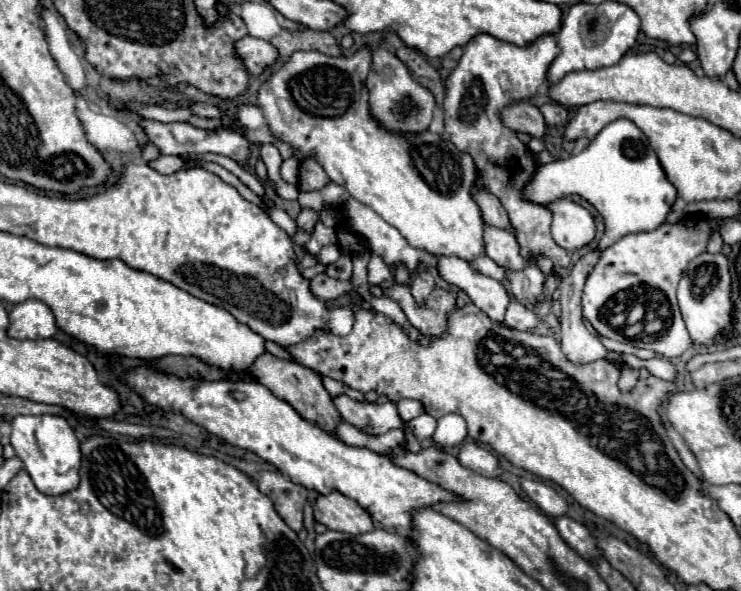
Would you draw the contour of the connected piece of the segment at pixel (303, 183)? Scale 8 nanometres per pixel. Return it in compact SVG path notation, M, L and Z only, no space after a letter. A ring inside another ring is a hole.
M306 157L300 161L300 173L298 173L300 191L322 191L328 183L330 177L324 173L322 165L314 157Z

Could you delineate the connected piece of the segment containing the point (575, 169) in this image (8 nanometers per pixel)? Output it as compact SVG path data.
M616 119L614 123L606 125L590 141L590 145L584 151L580 151L578 155L552 161L548 165L540 165L536 171L536 177L532 177L532 181L528 183L528 189L526 189L526 197L530 201L542 203L542 205L548 205L548 203L558 201L558 199L566 199L570 195L580 195L582 199L590 201L596 207L596 211L604 217L606 233L600 239L600 245L598 245L600 249L610 247L612 243L616 243L624 235L646 233L646 231L658 229L666 221L666 217L672 211L672 205L676 201L676 189L668 181L668 177L666 177L654 149L650 147L646 135L628 119Z

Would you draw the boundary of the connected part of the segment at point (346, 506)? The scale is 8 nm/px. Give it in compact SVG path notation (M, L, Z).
M320 495L314 505L314 519L326 525L330 531L342 531L350 535L360 535L374 531L374 523L366 509L362 509L356 501L340 495Z

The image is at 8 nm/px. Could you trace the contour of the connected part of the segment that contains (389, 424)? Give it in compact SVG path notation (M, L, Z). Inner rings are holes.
M346 393L332 397L334 407L342 415L342 419L366 435L384 435L394 427L402 427L404 421L398 415L394 403L372 403L372 401L354 401Z

